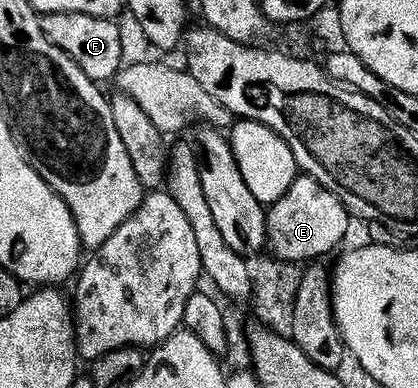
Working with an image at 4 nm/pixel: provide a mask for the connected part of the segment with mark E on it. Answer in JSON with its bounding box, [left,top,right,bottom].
[266,176,350,263]

